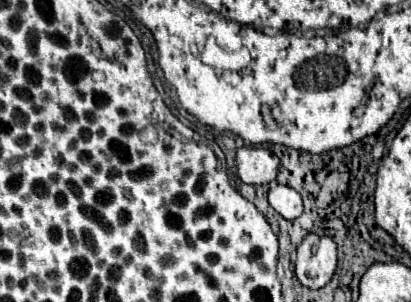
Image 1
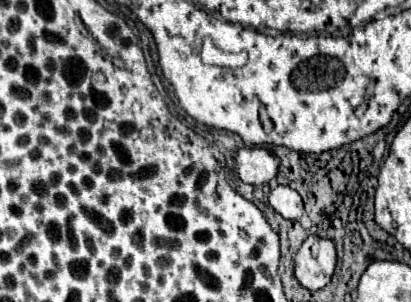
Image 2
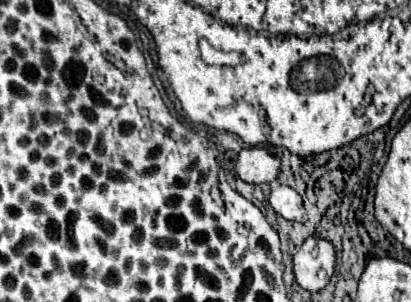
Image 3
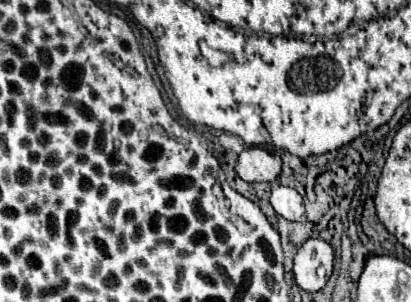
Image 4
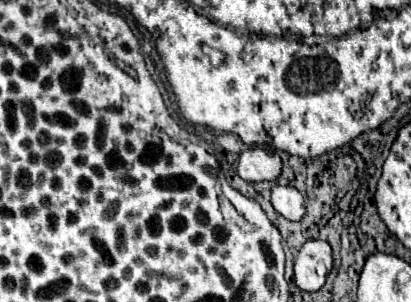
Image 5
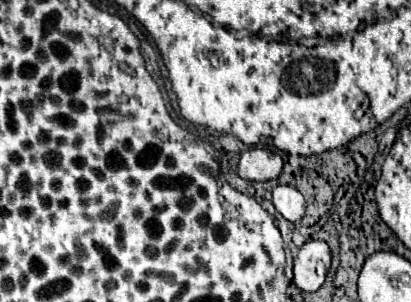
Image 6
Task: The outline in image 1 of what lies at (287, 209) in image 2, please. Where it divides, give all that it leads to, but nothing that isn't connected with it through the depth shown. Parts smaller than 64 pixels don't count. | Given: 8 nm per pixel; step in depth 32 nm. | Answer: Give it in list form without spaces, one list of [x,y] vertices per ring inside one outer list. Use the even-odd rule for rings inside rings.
[[[272,184],[270,192],[268,192],[268,202],[286,220],[294,220],[294,218],[298,218],[302,214],[302,198],[290,186]]]

